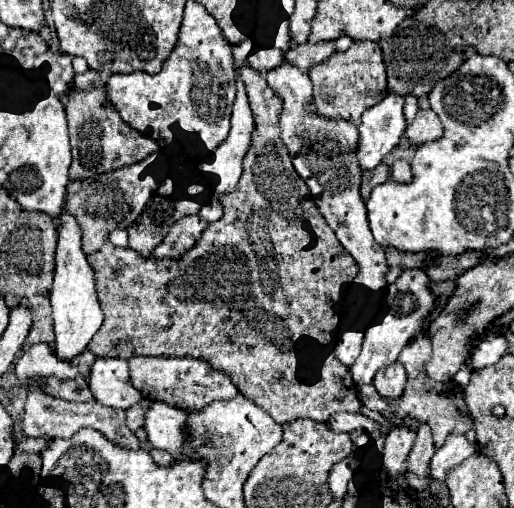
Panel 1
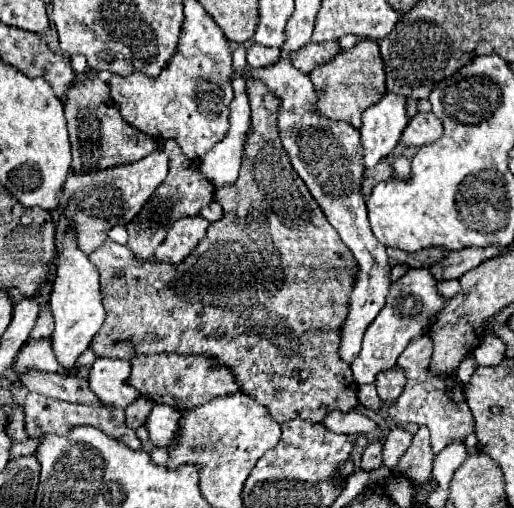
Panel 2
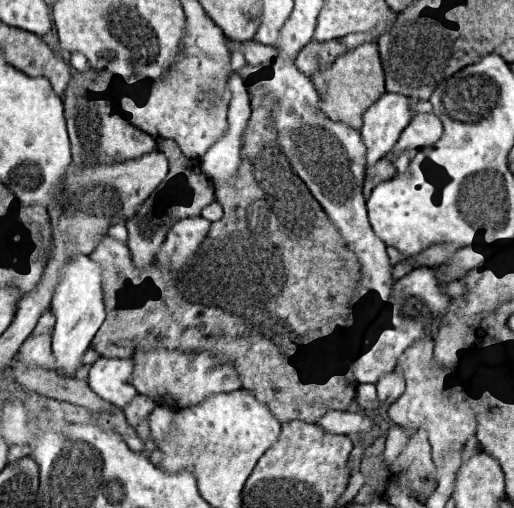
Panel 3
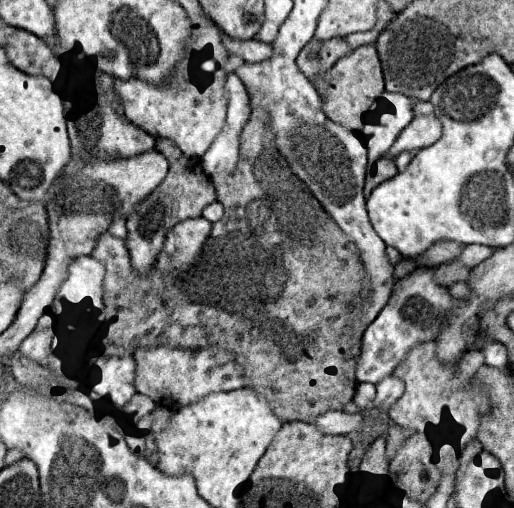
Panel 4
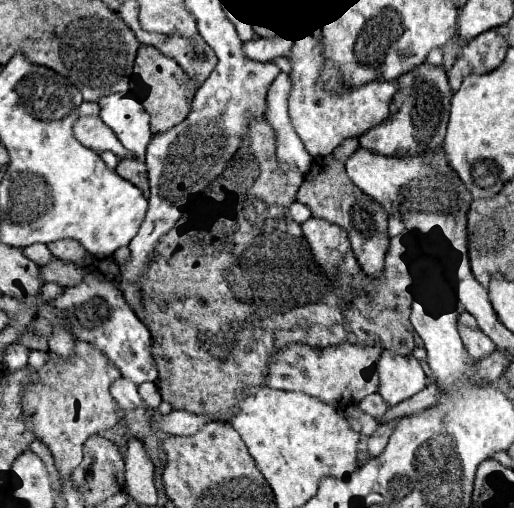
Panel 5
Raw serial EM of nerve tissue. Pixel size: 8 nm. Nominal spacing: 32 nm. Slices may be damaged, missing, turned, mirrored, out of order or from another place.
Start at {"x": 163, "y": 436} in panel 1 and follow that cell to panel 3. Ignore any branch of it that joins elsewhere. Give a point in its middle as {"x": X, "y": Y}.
{"x": 161, "y": 419}

